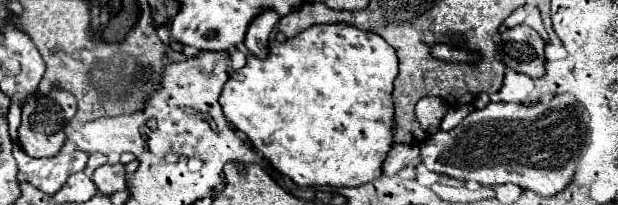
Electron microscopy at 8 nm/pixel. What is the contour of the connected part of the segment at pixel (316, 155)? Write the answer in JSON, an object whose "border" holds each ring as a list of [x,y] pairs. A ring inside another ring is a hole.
{"border":[[[335,23],[335,25],[313,25],[301,35],[297,35],[293,41],[287,39],[285,43],[273,41],[269,43],[269,53],[265,59],[257,59],[255,55],[247,57],[247,65],[239,71],[235,71],[229,79],[229,85],[223,87],[221,93],[221,107],[225,111],[225,117],[241,131],[247,135],[249,143],[271,163],[275,171],[281,175],[293,179],[297,185],[311,185],[311,187],[321,187],[321,185],[331,185],[331,187],[357,187],[363,183],[369,183],[377,179],[383,171],[381,165],[391,151],[393,145],[393,99],[391,99],[391,87],[393,79],[397,77],[397,55],[393,47],[385,45],[385,41],[379,35],[361,31],[357,27],[345,25],[345,23]]]}

